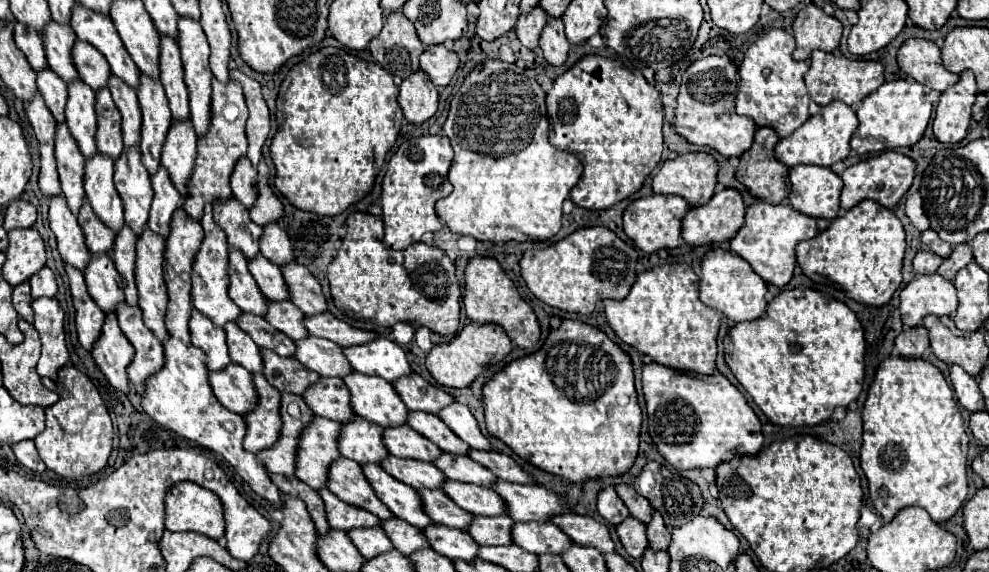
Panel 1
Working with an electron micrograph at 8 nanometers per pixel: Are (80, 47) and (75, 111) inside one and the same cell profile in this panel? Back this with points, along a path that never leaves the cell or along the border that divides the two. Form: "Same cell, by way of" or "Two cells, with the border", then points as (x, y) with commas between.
Two cells, with the border (81, 80), (84, 81), (86, 85), (89, 85), (96, 92)

